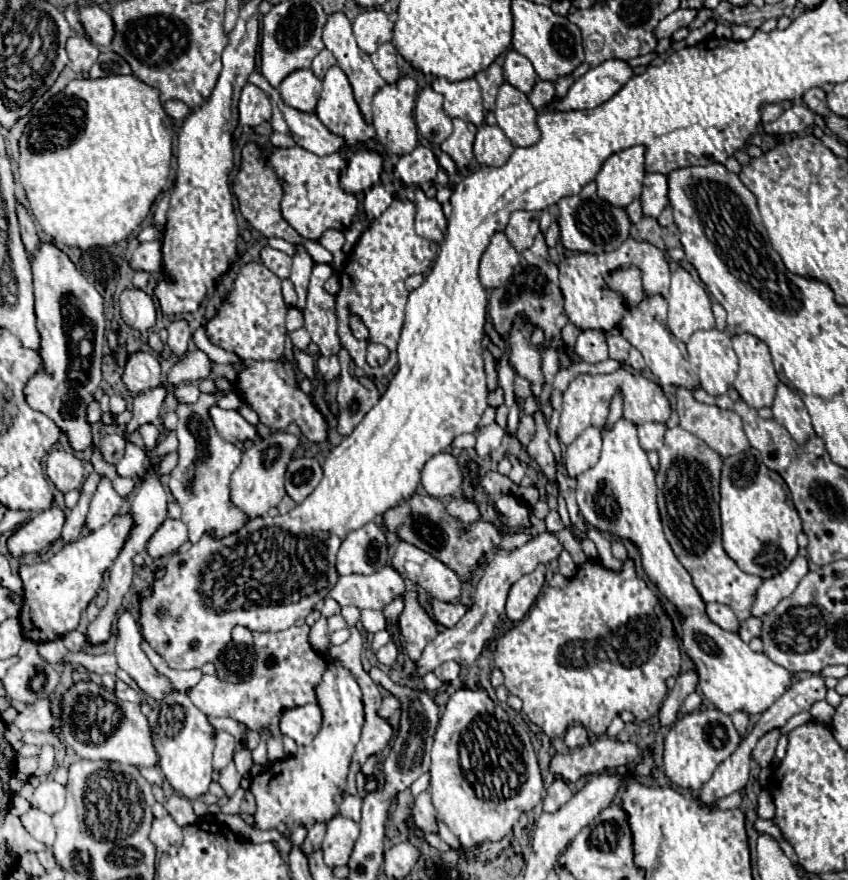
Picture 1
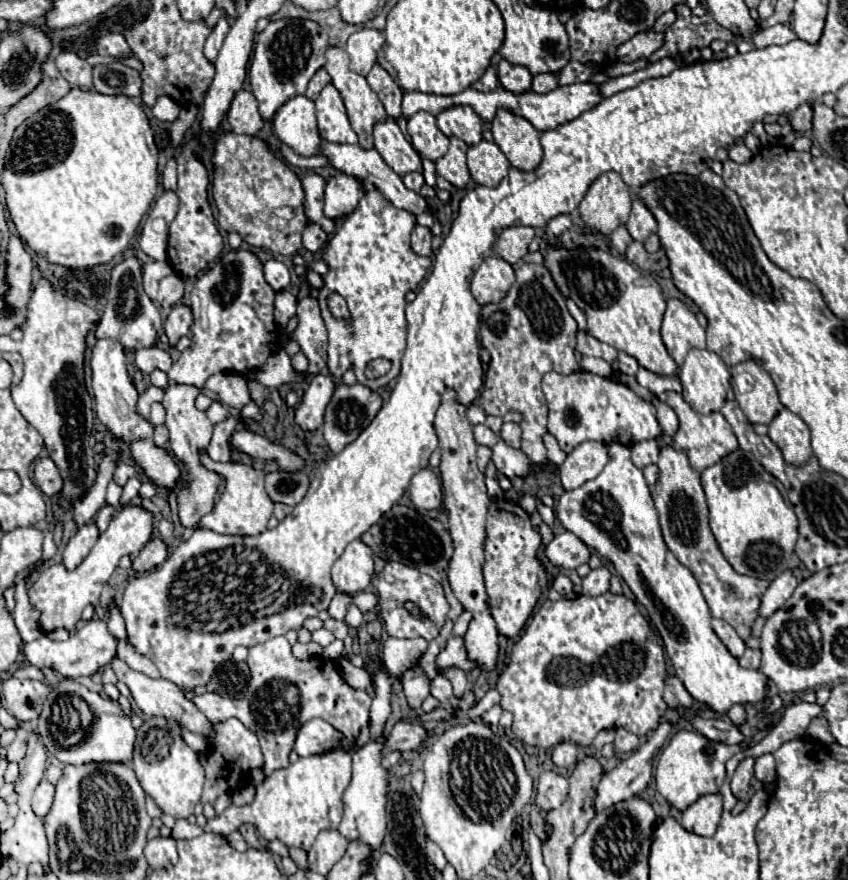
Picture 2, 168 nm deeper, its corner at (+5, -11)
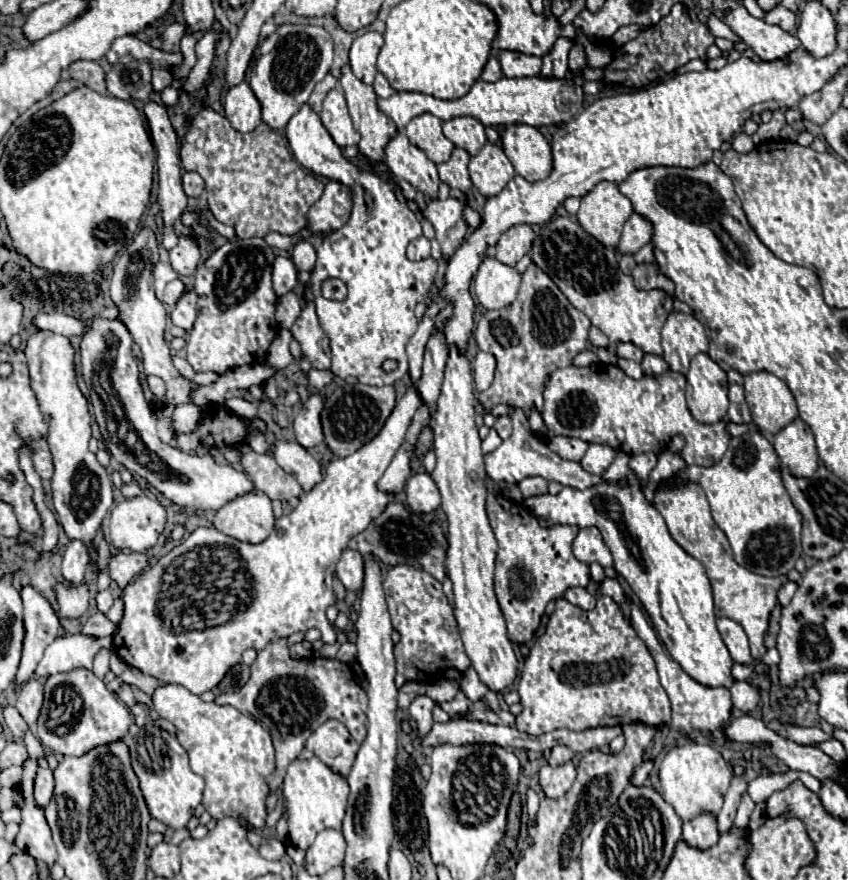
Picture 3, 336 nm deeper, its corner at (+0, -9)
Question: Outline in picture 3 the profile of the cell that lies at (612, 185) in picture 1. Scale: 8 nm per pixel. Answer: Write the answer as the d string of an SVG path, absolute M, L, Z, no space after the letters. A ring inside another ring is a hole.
M600 182L582 198L578 222L588 234L612 248L620 242L624 222L632 212L632 202L618 190L616 182Z

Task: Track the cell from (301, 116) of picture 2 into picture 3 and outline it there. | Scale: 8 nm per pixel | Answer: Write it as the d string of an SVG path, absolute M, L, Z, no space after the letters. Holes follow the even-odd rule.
M304 104L286 124L286 138L298 164L312 170L318 176L338 180L352 188L354 208L350 220L336 232L328 234L318 248L318 260L310 272L316 314L324 332L330 338L332 348L332 372L338 378L356 376L362 384L386 386L394 384L408 372L406 344L414 334L418 320L414 316L416 302L428 298L438 262L430 256L426 260L408 260L406 246L422 236L422 226L414 212L396 200L392 182L376 176L374 172L362 172L346 158L336 146L328 130L322 126L320 116ZM338 278L348 286L344 302L330 302L322 296L322 282ZM382 360L398 360L394 372L380 368Z

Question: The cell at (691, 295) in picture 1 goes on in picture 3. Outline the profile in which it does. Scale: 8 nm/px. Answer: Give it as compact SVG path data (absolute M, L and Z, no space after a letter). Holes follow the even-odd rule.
M672 310L668 314L668 320L662 328L662 348L664 360L668 362L672 372L686 374L690 358L698 352L708 352L708 346L710 340L702 322L678 310Z

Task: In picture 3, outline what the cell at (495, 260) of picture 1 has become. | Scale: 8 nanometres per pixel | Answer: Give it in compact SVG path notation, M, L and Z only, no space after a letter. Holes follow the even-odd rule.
M484 258L474 278L476 300L486 310L498 310L514 302L520 286L520 272L496 258Z

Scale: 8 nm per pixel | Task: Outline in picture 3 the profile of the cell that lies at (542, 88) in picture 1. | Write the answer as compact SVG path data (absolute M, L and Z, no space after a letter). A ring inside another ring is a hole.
M558 38L552 52L542 58L542 76L544 78L564 78L568 68L568 50L574 42Z

